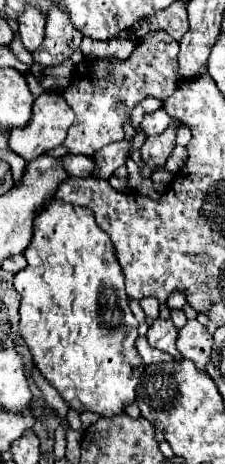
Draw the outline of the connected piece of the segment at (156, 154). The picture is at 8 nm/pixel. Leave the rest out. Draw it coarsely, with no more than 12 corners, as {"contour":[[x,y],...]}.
{"contour":[[172,117],[168,129],[148,137],[140,149],[140,173],[162,167],[176,147],[182,125]]}

